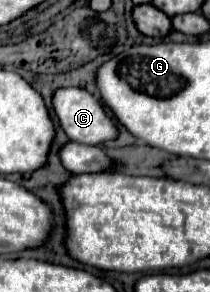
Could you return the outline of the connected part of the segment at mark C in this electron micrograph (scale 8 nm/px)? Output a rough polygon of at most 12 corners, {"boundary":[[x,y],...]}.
{"boundary":[[78,87],[52,95],[70,141],[98,145],[116,127],[94,95]]}

